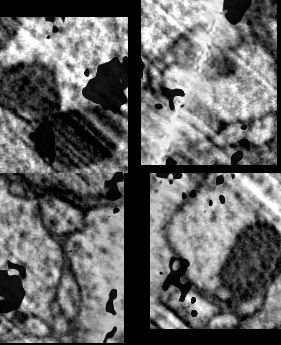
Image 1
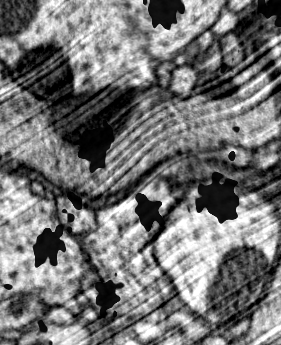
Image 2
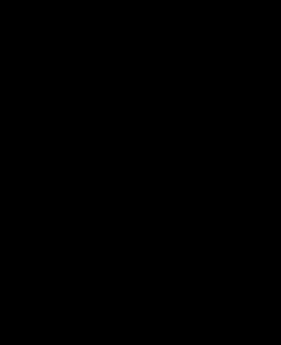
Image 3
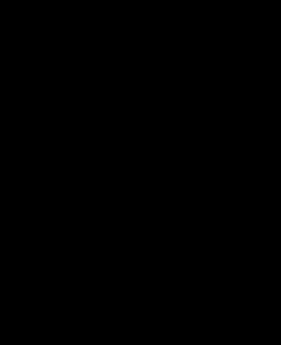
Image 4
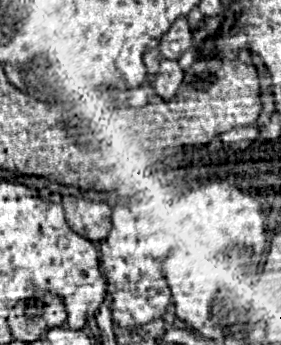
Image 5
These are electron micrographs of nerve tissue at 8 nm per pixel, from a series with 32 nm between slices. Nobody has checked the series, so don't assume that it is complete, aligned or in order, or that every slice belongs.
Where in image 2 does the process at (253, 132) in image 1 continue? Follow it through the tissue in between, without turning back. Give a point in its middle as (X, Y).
(265, 158)

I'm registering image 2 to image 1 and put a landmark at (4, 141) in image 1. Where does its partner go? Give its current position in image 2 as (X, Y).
(20, 120)

